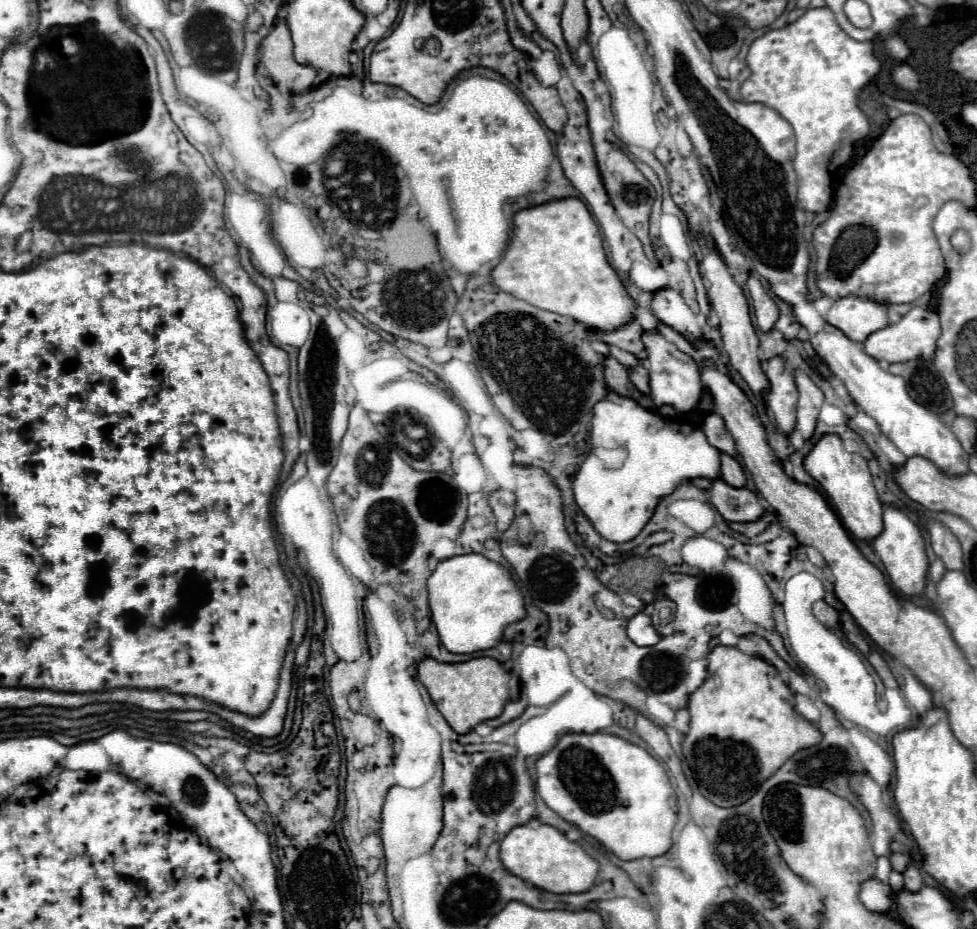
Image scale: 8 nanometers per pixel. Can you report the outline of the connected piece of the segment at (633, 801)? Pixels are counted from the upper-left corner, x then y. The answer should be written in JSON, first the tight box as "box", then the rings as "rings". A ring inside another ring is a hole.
{"box":[537,732,677,860],"rings":[[[605,732],[565,734],[543,754],[537,764],[537,794],[563,820],[577,826],[583,834],[597,838],[621,860],[661,856],[671,848],[671,830],[677,820],[677,798],[665,768],[647,750]]]}

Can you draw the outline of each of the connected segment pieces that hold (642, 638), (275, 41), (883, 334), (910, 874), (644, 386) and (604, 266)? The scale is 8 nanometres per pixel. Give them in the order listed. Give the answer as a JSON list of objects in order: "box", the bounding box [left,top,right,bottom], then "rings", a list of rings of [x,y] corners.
[{"box":[627,612,659,646],"rings":[[[645,612],[635,614],[629,622],[627,622],[627,636],[637,644],[637,646],[653,646],[659,642],[659,634],[651,624],[651,616],[647,616]]]},{"box":[259,22,317,94],"rings":[[[285,22],[275,24],[275,28],[263,40],[259,50],[259,62],[263,62],[269,78],[279,86],[285,86],[291,94],[311,90],[317,76],[313,68],[295,64],[293,40]]]},{"box":[865,308,941,364],"rings":[[[911,308],[897,324],[891,324],[887,328],[881,328],[879,332],[873,332],[865,342],[865,352],[875,360],[885,360],[889,364],[901,364],[917,358],[931,360],[937,350],[937,338],[941,336],[941,324],[939,314],[927,308]]]},{"box":[903,864,923,892],"rings":[[[913,864],[907,866],[907,870],[903,872],[903,878],[905,878],[905,888],[911,890],[911,892],[917,892],[917,890],[923,886],[921,874],[919,874],[919,870],[917,870]]]},{"box":[629,364,649,394],"rings":[[[639,364],[635,368],[629,368],[629,378],[631,382],[637,386],[637,390],[641,390],[643,394],[649,394],[649,384],[647,384],[647,370]]]},{"box":[491,196,635,330],"rings":[[[573,196],[549,200],[545,204],[519,210],[513,216],[513,236],[509,240],[507,252],[503,254],[501,262],[493,268],[491,278],[499,290],[519,300],[525,300],[541,310],[569,316],[577,322],[583,322],[599,330],[617,328],[619,324],[623,324],[623,320],[631,320],[631,312],[635,310],[635,304],[629,298],[623,282],[605,258],[601,234],[591,212],[579,198]]]}]

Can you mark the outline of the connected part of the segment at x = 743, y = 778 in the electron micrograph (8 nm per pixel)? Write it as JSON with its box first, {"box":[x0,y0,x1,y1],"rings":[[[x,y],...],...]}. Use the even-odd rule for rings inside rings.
{"box":[683,646,821,806],"rings":[[[715,646],[707,656],[707,680],[689,696],[689,732],[683,738],[683,754],[693,770],[693,778],[705,798],[717,806],[739,806],[749,800],[757,788],[779,770],[799,748],[815,746],[821,732],[795,712],[795,698],[789,686],[779,676],[777,668],[763,658],[749,656],[739,648]]]}

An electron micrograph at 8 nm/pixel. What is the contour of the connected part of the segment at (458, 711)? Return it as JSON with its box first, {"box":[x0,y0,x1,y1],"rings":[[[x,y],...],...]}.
{"box":[417,656,511,734],"rings":[[[481,656],[455,664],[443,664],[433,658],[423,658],[417,670],[419,680],[427,688],[433,704],[457,734],[471,732],[479,722],[497,718],[503,712],[505,702],[509,700],[511,676],[495,658]]]}

